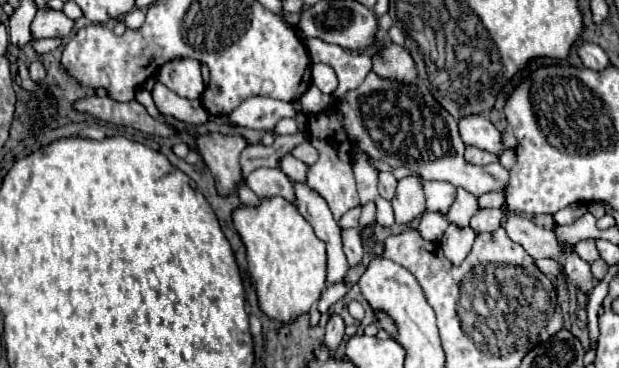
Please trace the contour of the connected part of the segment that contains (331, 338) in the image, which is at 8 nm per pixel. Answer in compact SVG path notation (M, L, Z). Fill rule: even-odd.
M331 314L327 324L325 324L325 342L329 346L329 350L335 350L345 334L345 322L339 314Z

